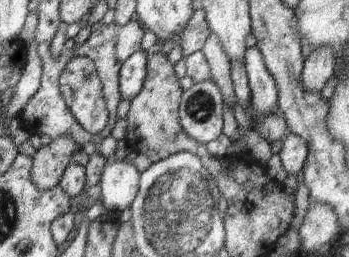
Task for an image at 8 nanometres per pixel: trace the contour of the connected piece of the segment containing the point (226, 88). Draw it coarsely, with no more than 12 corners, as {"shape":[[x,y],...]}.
{"shape":[[211,32],[200,49],[225,103],[236,93],[230,59]]}

